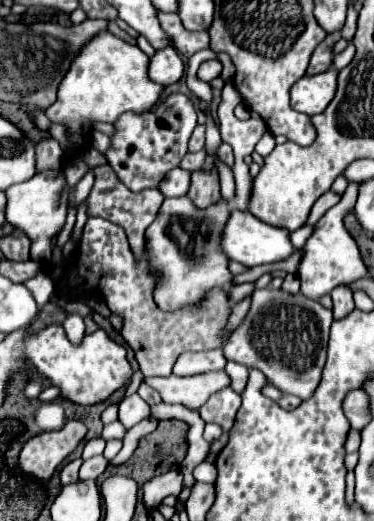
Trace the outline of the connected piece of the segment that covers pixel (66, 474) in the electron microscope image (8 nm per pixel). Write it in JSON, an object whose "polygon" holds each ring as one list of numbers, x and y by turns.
{"polygon":[[78,458,78,460,72,460,72,462,68,462,68,464,64,464,62,470,60,470,60,482,62,482,62,484,70,484,70,482,78,480,80,464,82,464,80,458]]}

